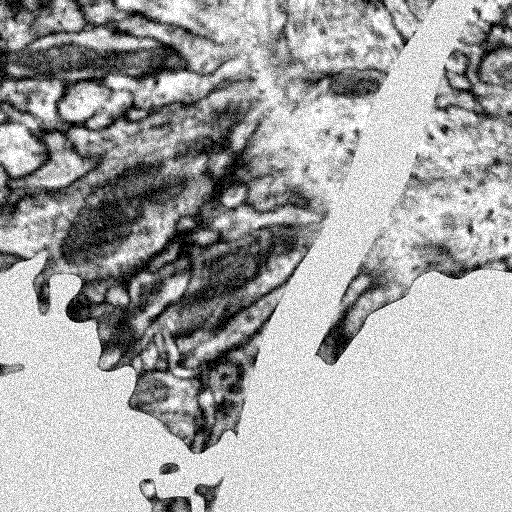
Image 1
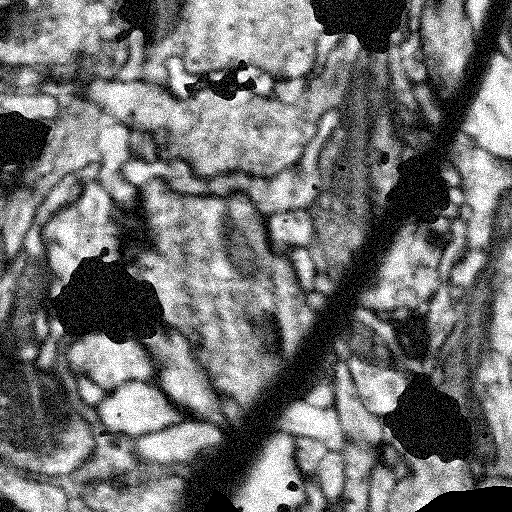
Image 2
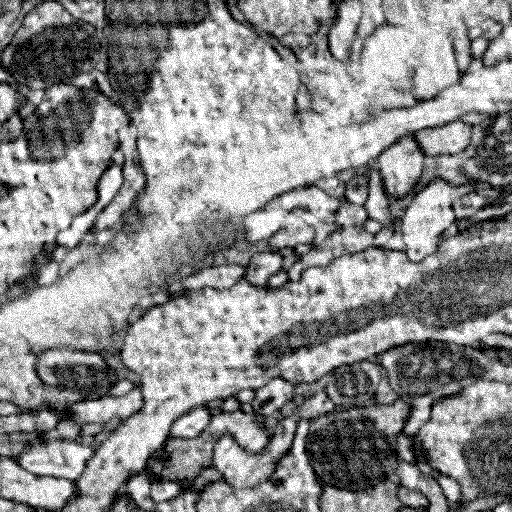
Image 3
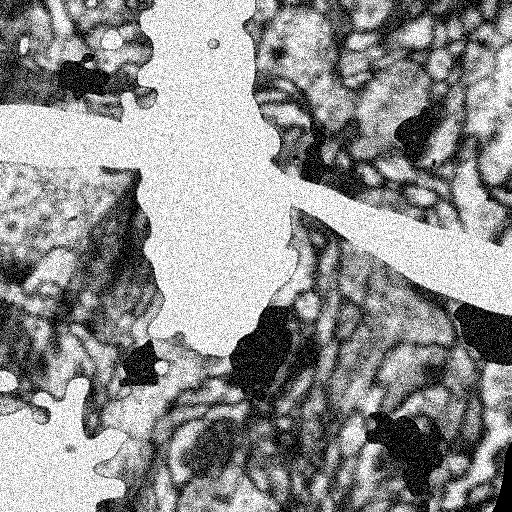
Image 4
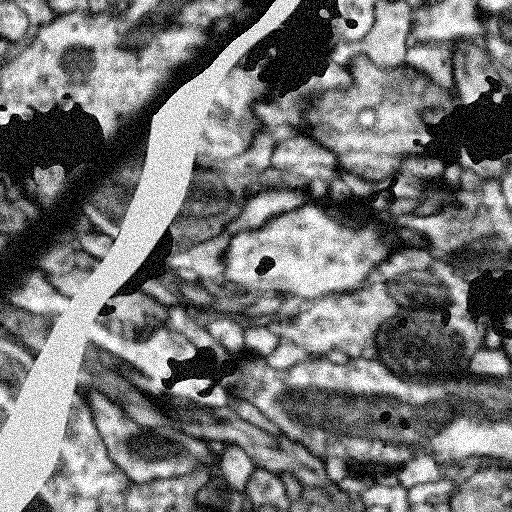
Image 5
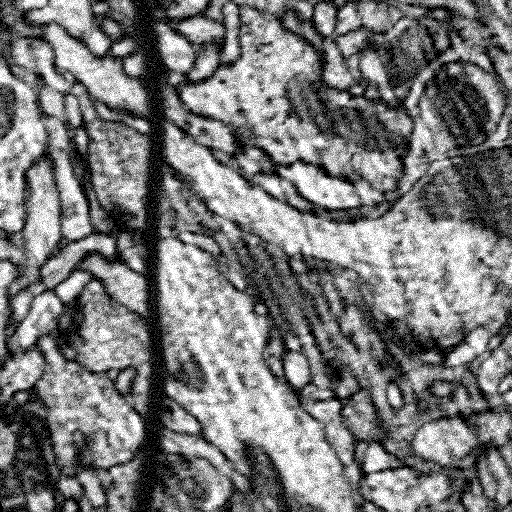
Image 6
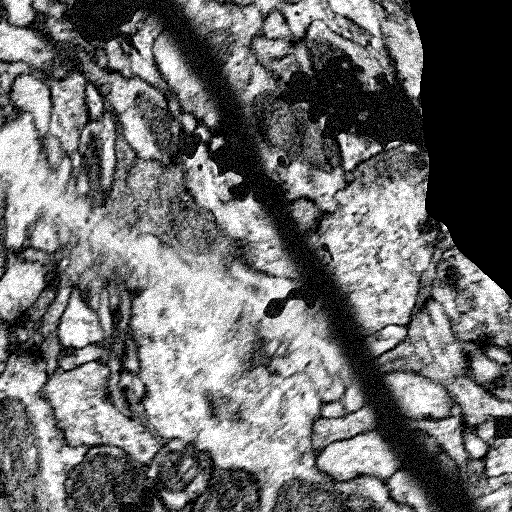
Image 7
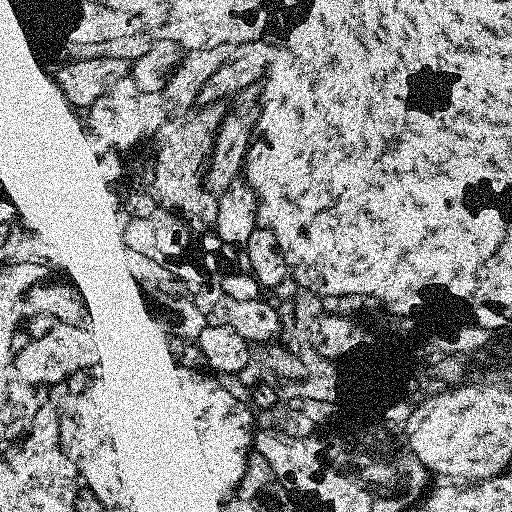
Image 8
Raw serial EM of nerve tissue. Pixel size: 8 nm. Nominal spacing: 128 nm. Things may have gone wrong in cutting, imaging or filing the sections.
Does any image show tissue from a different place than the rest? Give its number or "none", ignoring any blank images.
8

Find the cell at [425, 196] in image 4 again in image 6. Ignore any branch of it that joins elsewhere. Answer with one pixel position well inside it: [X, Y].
[68, 292]

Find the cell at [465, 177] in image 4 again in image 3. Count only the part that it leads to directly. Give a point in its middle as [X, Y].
[2, 475]

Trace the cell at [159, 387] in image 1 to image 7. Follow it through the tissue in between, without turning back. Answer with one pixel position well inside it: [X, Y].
[87, 420]

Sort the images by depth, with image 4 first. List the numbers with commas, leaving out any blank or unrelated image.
4, 6, 3, 7, 5, 2, 1

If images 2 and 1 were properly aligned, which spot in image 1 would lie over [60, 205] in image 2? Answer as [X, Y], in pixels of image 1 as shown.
[140, 57]

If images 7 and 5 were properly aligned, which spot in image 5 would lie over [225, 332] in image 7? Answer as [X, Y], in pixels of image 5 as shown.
[292, 208]

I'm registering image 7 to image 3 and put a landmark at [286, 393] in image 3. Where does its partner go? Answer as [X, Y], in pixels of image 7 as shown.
[151, 418]

